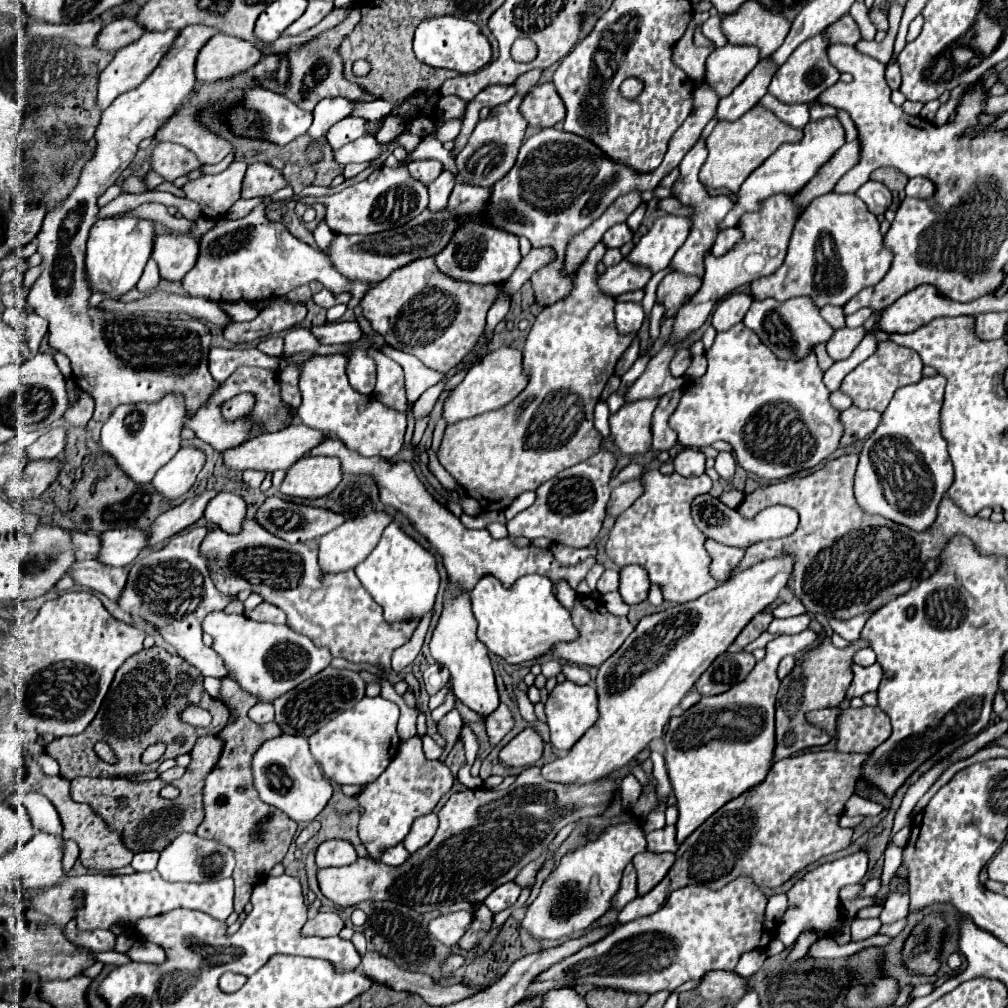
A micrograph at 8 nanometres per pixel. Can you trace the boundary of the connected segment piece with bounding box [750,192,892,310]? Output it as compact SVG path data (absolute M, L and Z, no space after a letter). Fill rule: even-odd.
M830 192L820 198L816 198L804 216L794 226L794 234L790 238L788 254L780 270L776 270L770 276L758 278L750 284L750 296L754 300L764 300L764 298L774 298L778 302L790 300L792 296L810 296L816 308L824 308L826 304L832 306L844 306L852 296L856 296L862 288L878 284L892 266L892 252L884 248L884 236L880 234L880 224L876 216L868 212L868 208L862 204L862 200L856 194L838 194Z

